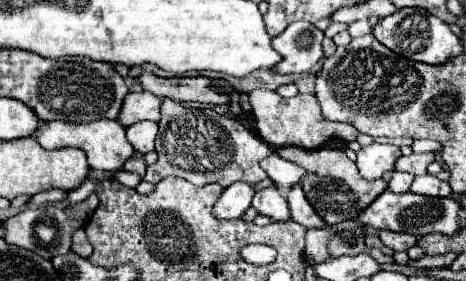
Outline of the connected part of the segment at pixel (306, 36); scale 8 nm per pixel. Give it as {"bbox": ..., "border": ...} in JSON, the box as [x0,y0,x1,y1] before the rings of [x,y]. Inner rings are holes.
{"bbox":[274,21,324,73],"border":[[[294,21],[288,29],[274,37],[274,47],[282,53],[282,61],[274,67],[278,73],[306,73],[322,53],[324,31],[308,21]]]}

